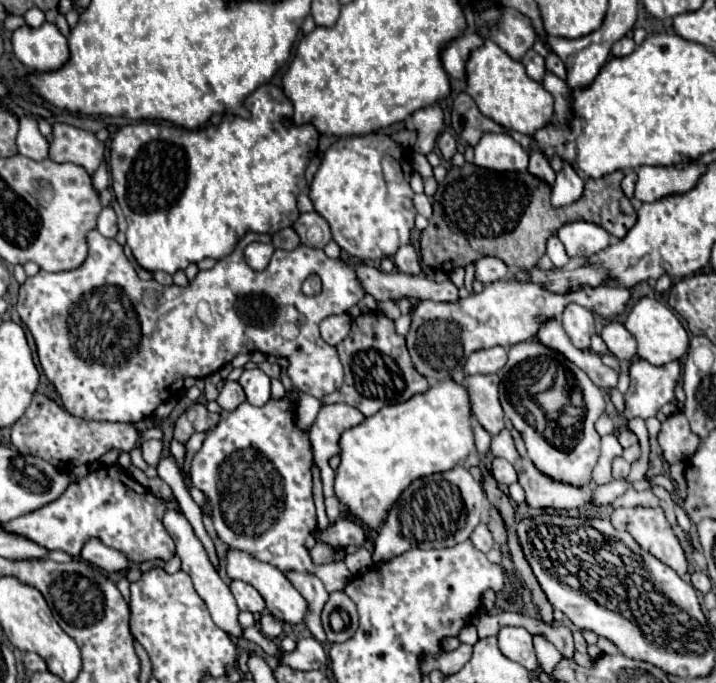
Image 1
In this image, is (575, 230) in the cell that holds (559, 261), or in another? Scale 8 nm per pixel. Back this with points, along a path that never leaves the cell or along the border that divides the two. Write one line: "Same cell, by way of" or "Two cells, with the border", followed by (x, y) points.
Two cells, with the border (556, 234), (558, 236), (558, 239), (560, 239), (560, 241), (562, 241), (562, 243), (564, 244), (568, 257), (571, 257), (573, 260)

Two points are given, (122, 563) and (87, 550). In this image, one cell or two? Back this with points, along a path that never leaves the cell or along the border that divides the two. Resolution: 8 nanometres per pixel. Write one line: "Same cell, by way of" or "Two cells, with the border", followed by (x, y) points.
Same cell, by way of (91, 549)

